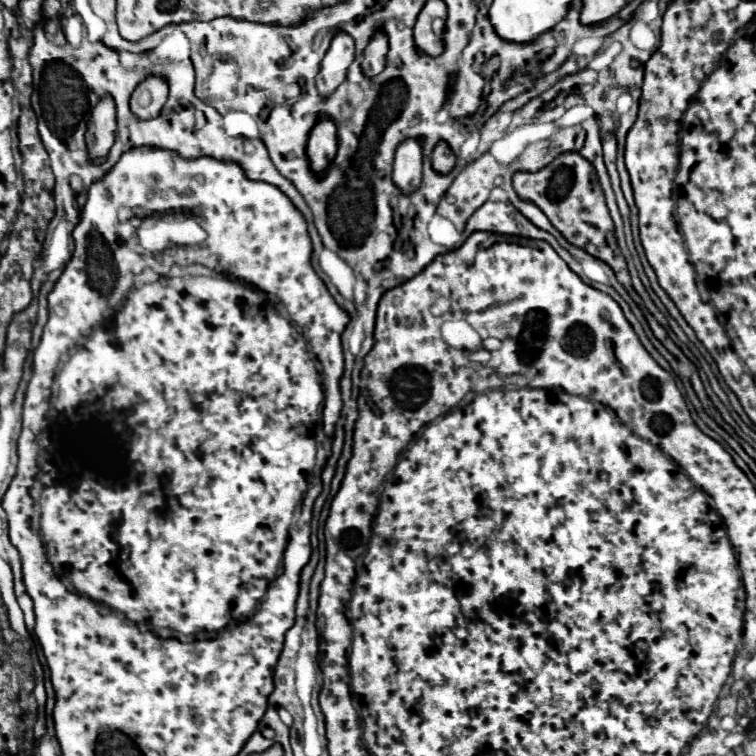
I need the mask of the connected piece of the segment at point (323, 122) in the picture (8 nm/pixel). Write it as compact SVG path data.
M320 117L310 133L308 149L306 149L314 173L324 175L326 167L336 157L336 145L338 145L336 123L328 117Z

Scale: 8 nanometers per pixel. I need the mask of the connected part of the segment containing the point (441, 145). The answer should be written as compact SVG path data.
M438 141L432 151L432 167L438 173L448 173L456 163L456 155L452 153L450 145L446 141Z

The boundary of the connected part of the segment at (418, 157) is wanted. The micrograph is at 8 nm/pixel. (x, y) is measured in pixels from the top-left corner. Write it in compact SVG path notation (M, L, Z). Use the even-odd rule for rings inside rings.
M404 139L396 149L394 183L402 193L412 193L422 181L422 145L418 139Z

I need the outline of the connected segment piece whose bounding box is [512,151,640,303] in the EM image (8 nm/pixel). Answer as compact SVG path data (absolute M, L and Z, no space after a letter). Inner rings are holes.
M576 151L560 153L552 163L548 163L544 169L536 171L536 173L516 172L512 178L512 185L514 191L518 193L518 197L536 203L548 215L552 225L572 245L576 245L576 247L588 251L590 255L602 259L604 263L608 263L614 269L616 279L624 285L624 289L632 295L632 299L640 303L638 293L632 289L624 255L620 253L620 249L616 245L614 223L612 223L612 217L610 217L606 201L604 201L604 191L598 183L596 169L588 159L584 159Z

